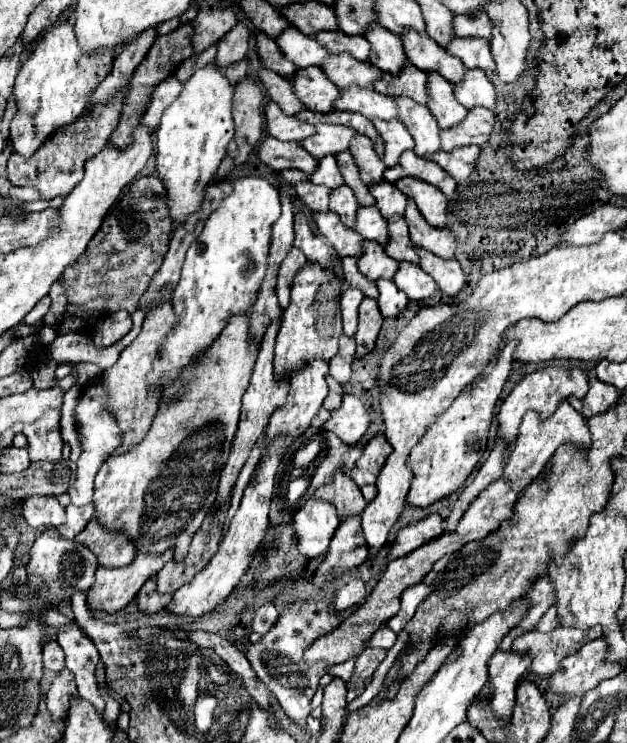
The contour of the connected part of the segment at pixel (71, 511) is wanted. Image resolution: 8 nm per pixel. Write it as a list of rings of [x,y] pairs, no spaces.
[[[93,502],[85,504],[85,508],[77,508],[77,506],[67,506],[67,522],[63,526],[59,526],[59,534],[65,538],[75,538],[85,526],[87,522],[93,518],[95,510],[93,510]]]

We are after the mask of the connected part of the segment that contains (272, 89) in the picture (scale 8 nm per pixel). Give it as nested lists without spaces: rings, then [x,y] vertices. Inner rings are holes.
[[[261,70],[259,72],[259,80],[267,88],[271,100],[277,102],[285,114],[297,114],[297,112],[305,110],[305,104],[299,102],[297,94],[293,92],[293,86],[291,86],[289,78],[279,76],[273,70]]]

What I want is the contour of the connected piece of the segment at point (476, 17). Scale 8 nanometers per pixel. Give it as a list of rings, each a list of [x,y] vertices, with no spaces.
[[[485,12],[457,14],[453,18],[453,28],[459,38],[483,38],[491,42],[491,36],[493,36],[493,22],[487,18]]]

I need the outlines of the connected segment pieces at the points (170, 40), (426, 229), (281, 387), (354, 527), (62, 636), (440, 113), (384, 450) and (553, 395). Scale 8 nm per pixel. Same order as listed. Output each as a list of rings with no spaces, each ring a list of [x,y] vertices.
[[[189,22],[181,24],[179,28],[175,28],[173,32],[165,34],[165,36],[157,36],[151,50],[147,52],[145,60],[137,66],[133,78],[131,78],[131,86],[129,86],[129,92],[127,92],[127,104],[123,108],[123,116],[121,116],[121,124],[117,126],[117,130],[111,134],[111,140],[115,146],[127,146],[129,140],[131,140],[131,130],[133,126],[139,122],[139,116],[141,116],[141,108],[147,108],[147,102],[151,100],[151,92],[153,88],[163,82],[165,78],[169,78],[173,74],[173,68],[183,60],[183,58],[189,58],[193,54],[193,46],[191,46],[191,38],[193,38],[193,26]]]
[[[409,200],[407,202],[407,210],[405,210],[405,220],[409,224],[409,236],[415,242],[415,246],[425,248],[441,258],[453,258],[455,256],[455,234],[451,230],[441,230],[441,228],[433,228],[425,222],[425,218],[421,216],[421,212],[417,210],[415,202]]]
[[[279,318],[271,322],[271,326],[267,328],[263,340],[261,340],[261,350],[259,350],[259,358],[255,362],[255,368],[253,368],[253,374],[251,374],[251,382],[249,382],[249,388],[247,392],[243,394],[243,406],[241,406],[241,420],[239,420],[239,430],[235,434],[235,440],[233,440],[233,446],[231,446],[231,454],[229,454],[229,460],[221,472],[221,482],[219,482],[219,496],[215,500],[215,504],[223,504],[227,498],[229,498],[229,492],[239,476],[239,470],[243,468],[247,456],[249,456],[249,450],[251,446],[255,444],[255,440],[259,438],[259,434],[263,432],[263,428],[267,426],[269,422],[269,416],[273,414],[275,408],[279,408],[285,398],[287,398],[287,392],[289,392],[289,378],[283,374],[281,378],[275,376],[275,370],[273,370],[273,346],[275,346],[275,336],[277,336],[277,330],[279,330]]]
[[[349,514],[335,530],[329,552],[317,568],[315,582],[321,586],[323,578],[337,576],[353,566],[359,566],[367,560],[367,556],[369,550],[365,546],[365,536],[361,534],[361,514]]]
[[[75,624],[57,628],[57,642],[65,652],[65,664],[75,674],[79,696],[89,700],[99,712],[105,708],[103,698],[97,692],[95,666],[99,662],[99,652],[93,640]]]
[[[429,74],[427,86],[429,86],[429,94],[431,94],[429,110],[437,118],[439,126],[451,128],[451,126],[461,124],[461,120],[465,120],[469,110],[457,102],[457,98],[453,94],[453,84],[449,84],[439,74]]]
[[[379,434],[367,442],[363,456],[357,460],[353,470],[349,470],[349,476],[357,482],[357,486],[361,488],[367,502],[371,502],[377,494],[375,478],[377,478],[377,474],[389,454],[391,454],[391,446],[385,440],[385,436]]]
[[[549,364],[533,374],[527,374],[515,388],[513,392],[505,398],[501,410],[499,410],[499,434],[513,442],[517,436],[517,428],[521,424],[521,418],[527,410],[535,410],[539,412],[543,418],[547,418],[549,414],[553,414],[553,410],[559,406],[561,400],[569,398],[569,396],[577,396],[583,398],[587,394],[587,384],[589,384],[589,372],[579,368],[579,366],[561,366],[561,364]]]

